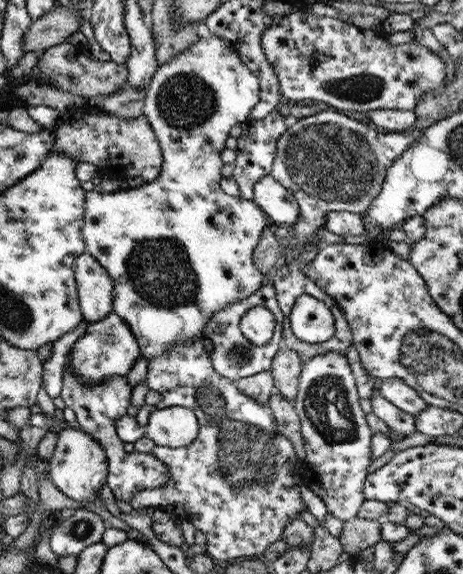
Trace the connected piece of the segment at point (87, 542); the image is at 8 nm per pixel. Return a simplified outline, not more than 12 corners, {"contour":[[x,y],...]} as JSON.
{"contour":[[78,507],[58,521],[50,547],[77,556],[102,542],[100,515]]}

